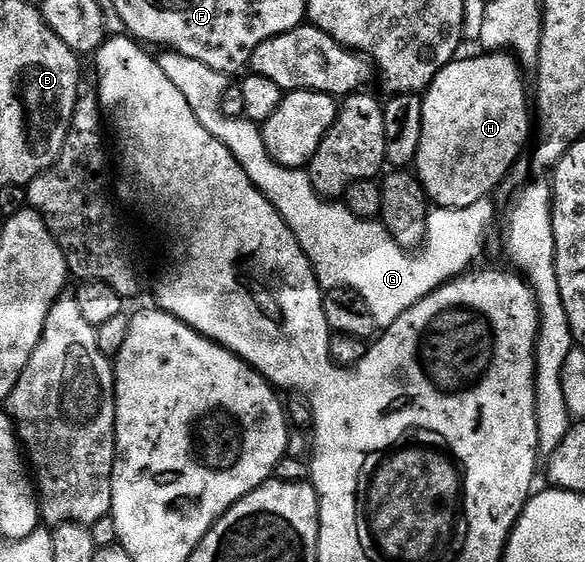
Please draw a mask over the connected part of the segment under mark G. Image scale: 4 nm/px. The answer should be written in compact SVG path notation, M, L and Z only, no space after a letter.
M167 51L162 56L159 55L157 61L164 70L164 74L168 74L169 80L179 88L180 94L184 94L184 98L188 98L192 110L198 113L202 125L220 143L228 146L228 150L234 155L236 162L240 162L244 174L248 174L248 178L253 184L270 199L270 204L284 218L286 225L294 231L294 237L300 242L304 254L310 260L313 270L318 276L319 285L326 290L348 288L350 291L360 294L360 298L364 298L364 302L368 302L370 312L376 318L379 329L389 328L390 324L396 322L396 318L400 318L400 314L408 311L415 302L432 294L439 286L453 280L455 276L463 275L473 265L470 263L481 254L482 247L486 244L486 235L490 232L490 223L494 220L493 199L487 198L480 202L472 202L472 206L463 208L431 207L426 241L422 244L420 251L415 254L413 251L401 248L378 220L357 220L346 209L345 203L331 202L320 195L312 186L309 171L301 168L285 168L277 164L264 146L262 129L259 125L245 118L240 120L228 118L222 109L224 90L231 87L232 84L231 77L227 73L212 70L212 66L204 66L204 62L196 62L196 58L181 56L179 52Z

